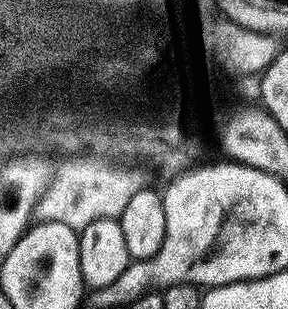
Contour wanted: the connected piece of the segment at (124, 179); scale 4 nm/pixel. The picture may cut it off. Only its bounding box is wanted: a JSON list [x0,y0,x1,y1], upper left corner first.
[35,152,147,232]

